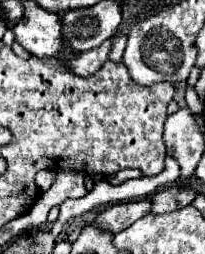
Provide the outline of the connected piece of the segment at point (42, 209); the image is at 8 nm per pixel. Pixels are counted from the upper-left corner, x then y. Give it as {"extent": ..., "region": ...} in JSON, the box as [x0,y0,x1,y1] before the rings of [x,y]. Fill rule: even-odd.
{"extent":[29,169,87,227],"region":[[[75,169],[59,171],[51,189],[45,191],[41,195],[41,199],[35,203],[35,207],[29,211],[31,227],[43,225],[45,223],[45,213],[51,207],[61,205],[65,199],[77,199],[77,197],[83,197],[83,195],[87,195],[85,175],[81,171],[75,171]]]}

